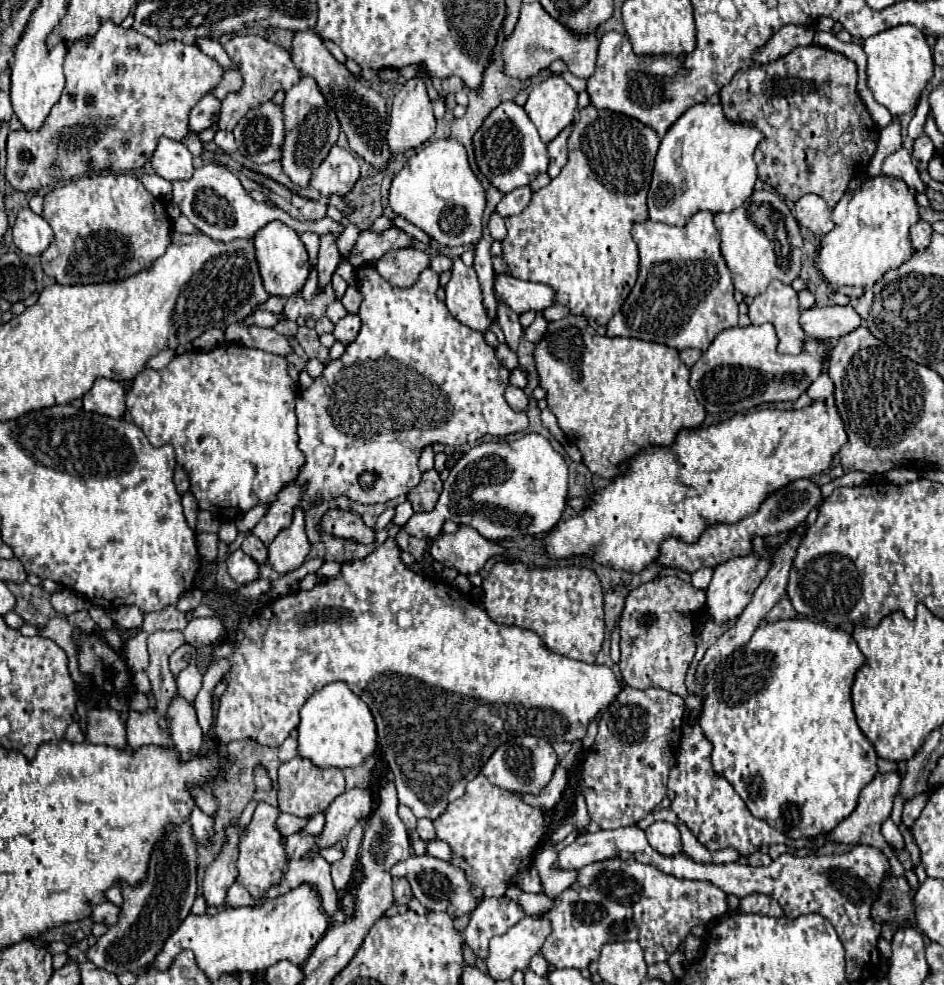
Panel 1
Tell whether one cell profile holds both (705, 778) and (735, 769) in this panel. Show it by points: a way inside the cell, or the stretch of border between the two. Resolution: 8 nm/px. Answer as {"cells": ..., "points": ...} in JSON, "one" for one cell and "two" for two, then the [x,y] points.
{"cells":"two","points":[[705,737],[712,744],[710,759],[716,775],[726,779],[740,796],[740,799],[744,801],[746,807],[748,807]]}

